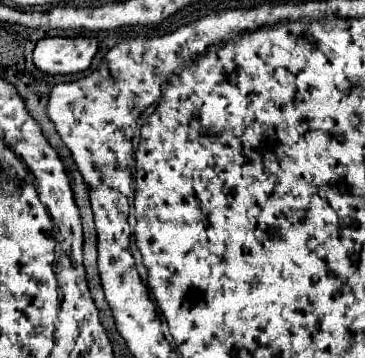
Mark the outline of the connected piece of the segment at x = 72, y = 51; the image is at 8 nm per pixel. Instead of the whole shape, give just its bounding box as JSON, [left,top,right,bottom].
[33,37,99,75]

